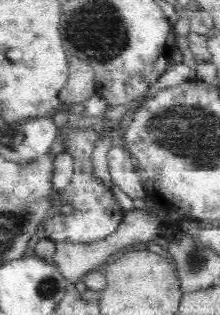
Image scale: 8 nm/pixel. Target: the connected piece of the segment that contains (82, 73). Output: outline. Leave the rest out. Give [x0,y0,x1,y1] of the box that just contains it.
[59,55,96,105]

